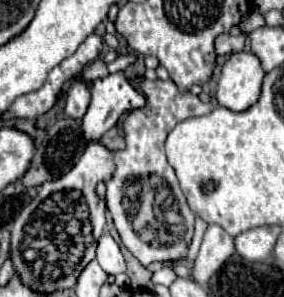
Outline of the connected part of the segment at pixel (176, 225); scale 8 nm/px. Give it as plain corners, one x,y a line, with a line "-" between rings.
136,75
134,83
146,95
146,107
130,111
122,123
126,147
114,153
114,173
106,181
106,205
122,243
142,265
154,261
178,261
188,253
194,235
194,215
186,205
174,169
166,161
164,139
178,121
206,115
214,105
202,103
190,91
178,91
172,79
150,81

